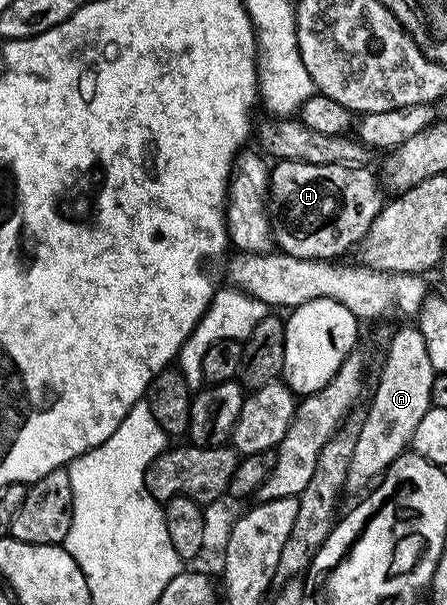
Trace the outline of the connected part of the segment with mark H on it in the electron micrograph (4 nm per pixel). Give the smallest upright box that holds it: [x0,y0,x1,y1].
[268,160,384,261]

